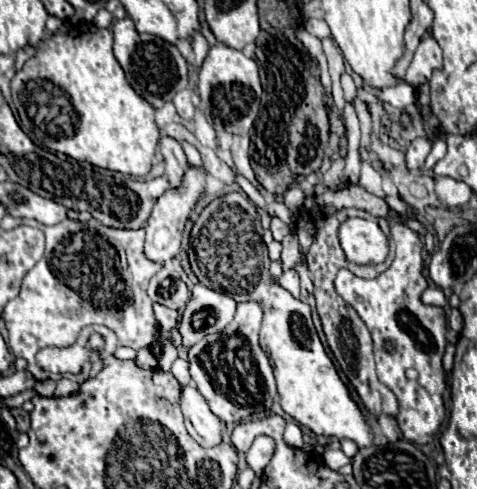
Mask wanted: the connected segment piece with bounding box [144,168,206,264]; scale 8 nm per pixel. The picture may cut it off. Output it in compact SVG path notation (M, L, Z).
M188 168L188 172L184 174L184 184L178 190L168 190L166 194L162 194L152 210L152 216L146 224L146 242L144 242L144 254L148 256L148 260L158 262L158 264L168 264L172 258L176 258L176 254L180 252L180 240L182 240L182 232L188 220L188 214L198 198L198 194L204 190L206 186L206 174L204 170L194 170Z

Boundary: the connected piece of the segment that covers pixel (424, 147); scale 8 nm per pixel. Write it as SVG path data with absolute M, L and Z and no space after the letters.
M416 138L410 148L406 150L406 166L410 172L418 172L424 166L424 160L432 148L432 142L428 138Z

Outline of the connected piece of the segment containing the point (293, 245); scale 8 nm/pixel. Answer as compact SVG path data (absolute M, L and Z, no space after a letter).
M288 234L284 240L282 240L282 244L284 244L284 250L282 250L282 268L284 270L290 270L302 256L300 256L300 244L298 244L298 238L296 238L296 234Z

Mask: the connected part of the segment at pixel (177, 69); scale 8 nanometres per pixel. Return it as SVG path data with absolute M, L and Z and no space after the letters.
M130 18L116 20L112 32L114 32L114 56L124 68L128 82L154 108L162 108L164 102L174 98L176 90L188 86L188 66L176 46L150 34L138 34Z

